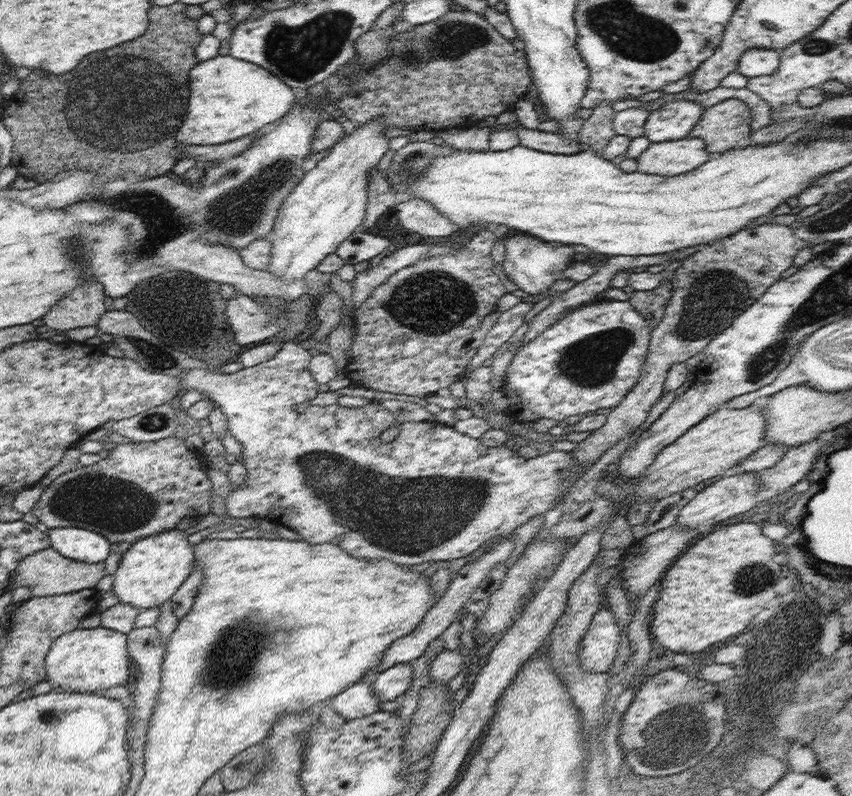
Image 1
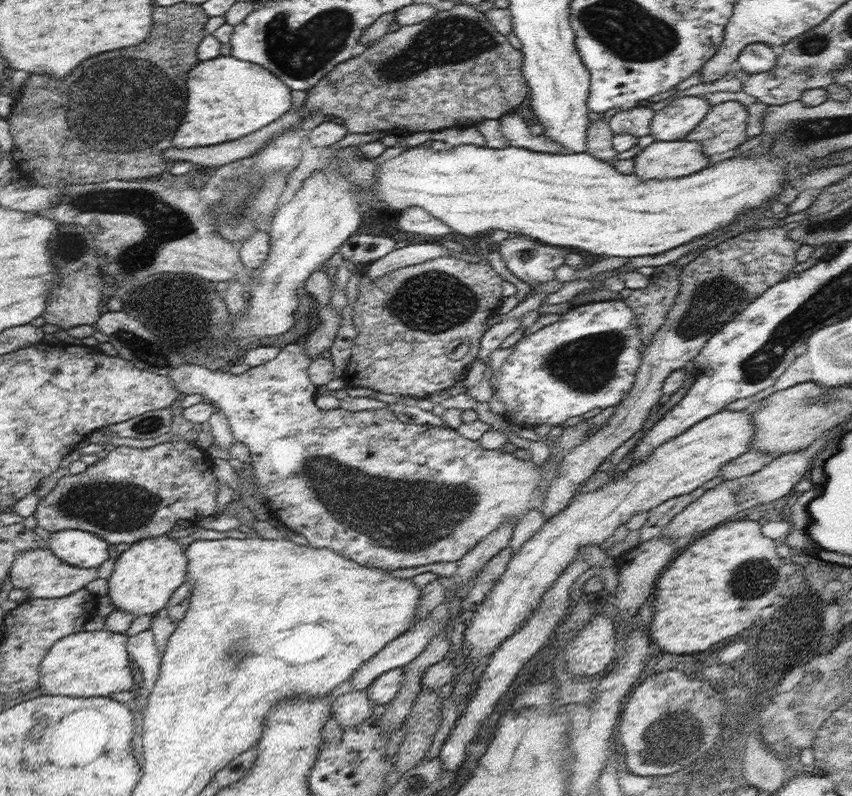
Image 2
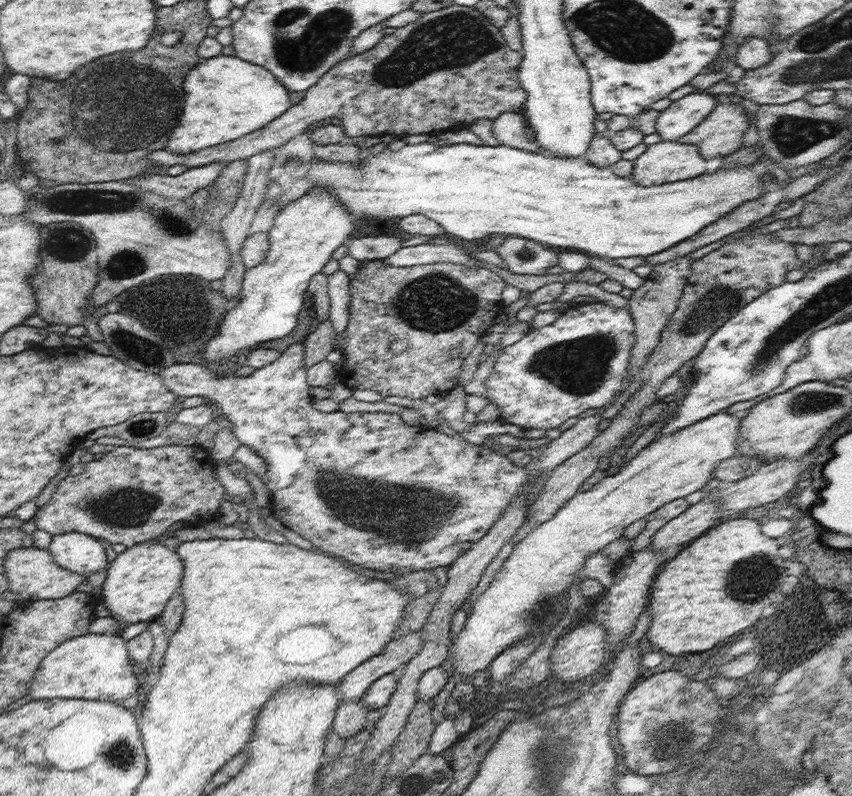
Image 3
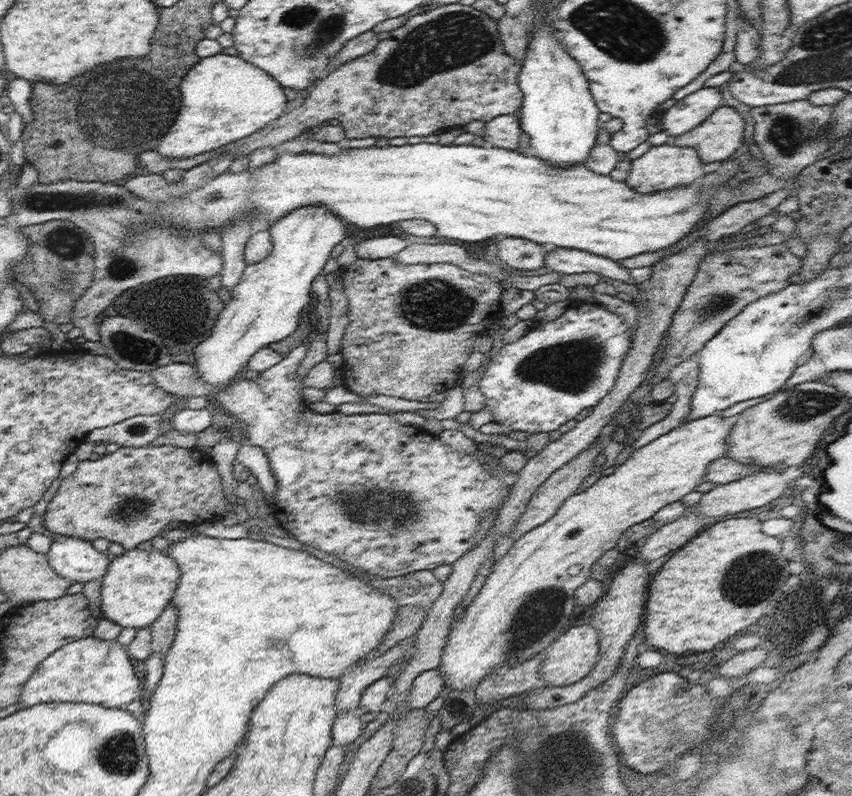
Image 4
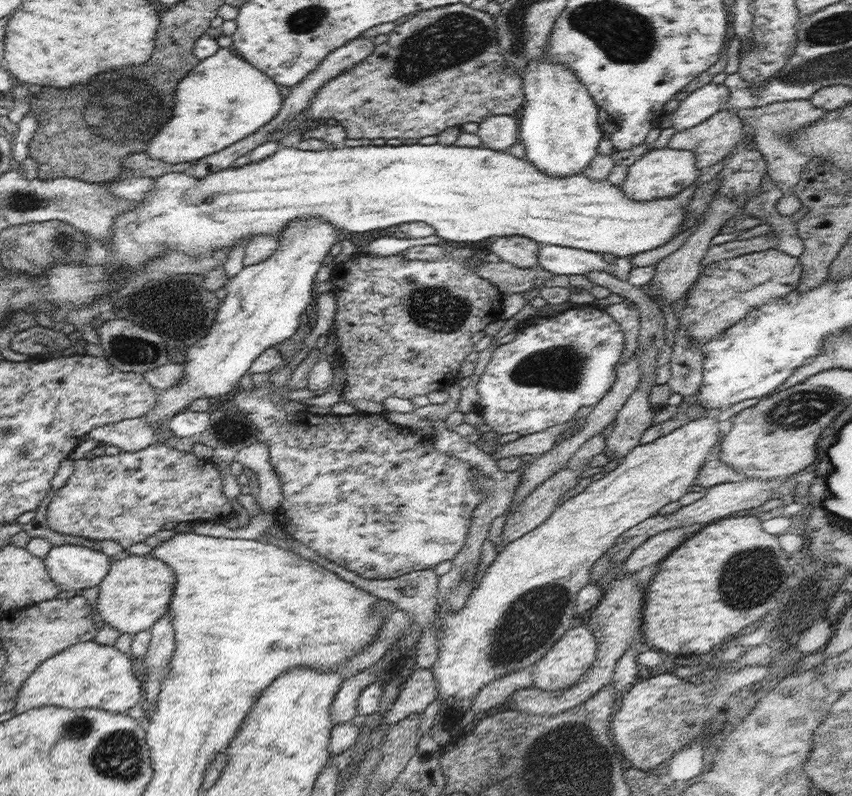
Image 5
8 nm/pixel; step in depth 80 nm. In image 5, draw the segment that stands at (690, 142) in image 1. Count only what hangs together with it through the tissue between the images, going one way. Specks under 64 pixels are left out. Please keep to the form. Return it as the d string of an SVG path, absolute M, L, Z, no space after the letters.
M668 146L652 148L640 160L628 167L627 177L621 188L624 190L626 198L636 200L636 202L672 197L682 190L694 186L701 173L695 164L695 155L689 150L674 150Z

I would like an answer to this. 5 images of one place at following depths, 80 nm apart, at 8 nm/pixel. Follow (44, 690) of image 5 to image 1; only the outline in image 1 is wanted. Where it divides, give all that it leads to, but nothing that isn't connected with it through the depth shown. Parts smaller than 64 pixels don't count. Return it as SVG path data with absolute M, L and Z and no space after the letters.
M101 625L93 629L76 629L59 636L45 658L45 681L64 693L95 693L124 685L129 676L130 658L127 635Z

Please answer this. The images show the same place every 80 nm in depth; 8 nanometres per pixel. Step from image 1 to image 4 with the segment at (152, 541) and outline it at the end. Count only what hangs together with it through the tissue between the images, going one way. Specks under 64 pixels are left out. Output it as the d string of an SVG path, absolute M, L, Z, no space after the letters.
M154 547L151 550L126 550L114 559L101 582L102 616L123 628L146 628L164 612L171 603L179 583L179 568L176 561Z

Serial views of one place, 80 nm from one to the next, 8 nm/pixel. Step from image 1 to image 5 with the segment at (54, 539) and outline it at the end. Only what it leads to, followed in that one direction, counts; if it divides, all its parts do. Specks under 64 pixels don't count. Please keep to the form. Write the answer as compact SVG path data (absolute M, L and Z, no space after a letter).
M74 544L54 545L43 561L59 590L74 590L76 594L81 594L84 588L98 586L111 567L110 557L104 552Z

